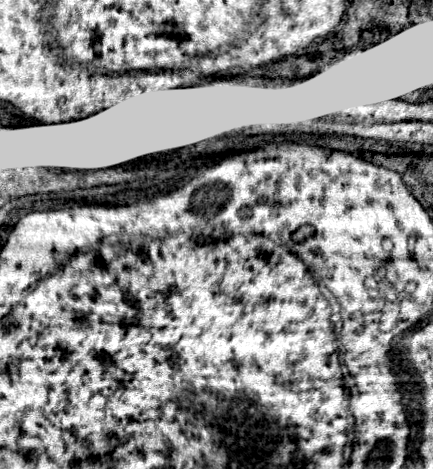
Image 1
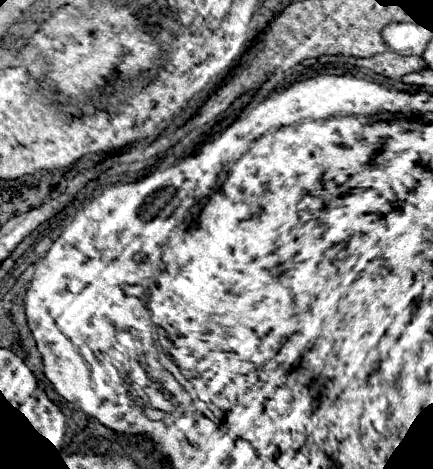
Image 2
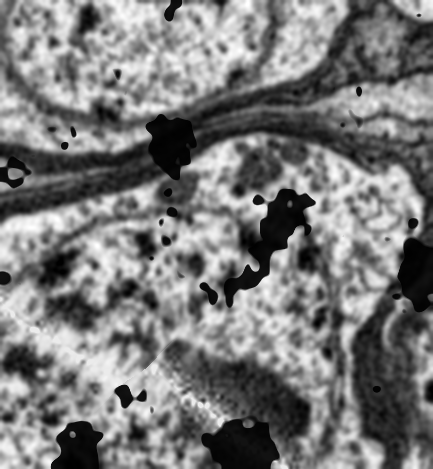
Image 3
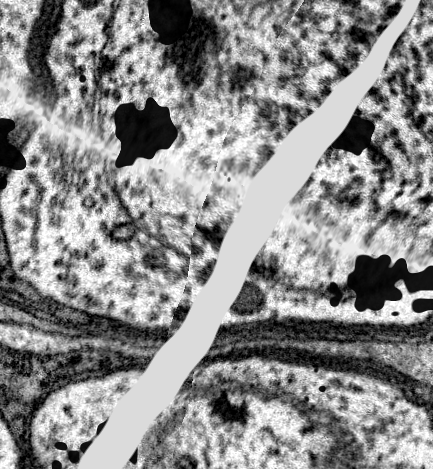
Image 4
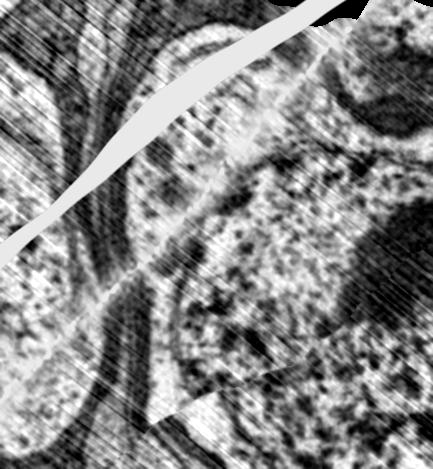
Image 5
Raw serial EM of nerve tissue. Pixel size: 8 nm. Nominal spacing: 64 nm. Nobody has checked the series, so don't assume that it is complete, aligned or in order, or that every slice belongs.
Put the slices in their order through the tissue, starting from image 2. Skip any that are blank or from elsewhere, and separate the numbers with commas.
2, 4, 1, 5, 3

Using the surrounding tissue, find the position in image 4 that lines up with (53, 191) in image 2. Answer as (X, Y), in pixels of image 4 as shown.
(100, 358)

